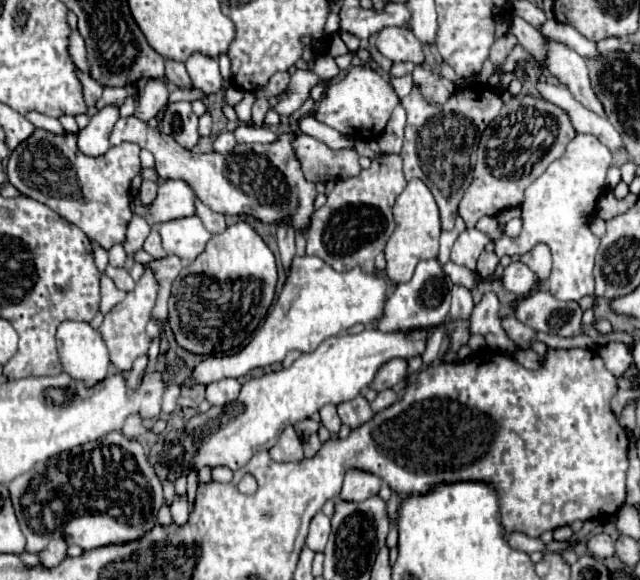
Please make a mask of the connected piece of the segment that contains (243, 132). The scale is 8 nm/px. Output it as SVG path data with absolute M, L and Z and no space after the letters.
M246 125L237 127L234 135L237 143L272 143L272 141L278 139L278 134L269 130L263 128L256 129Z

